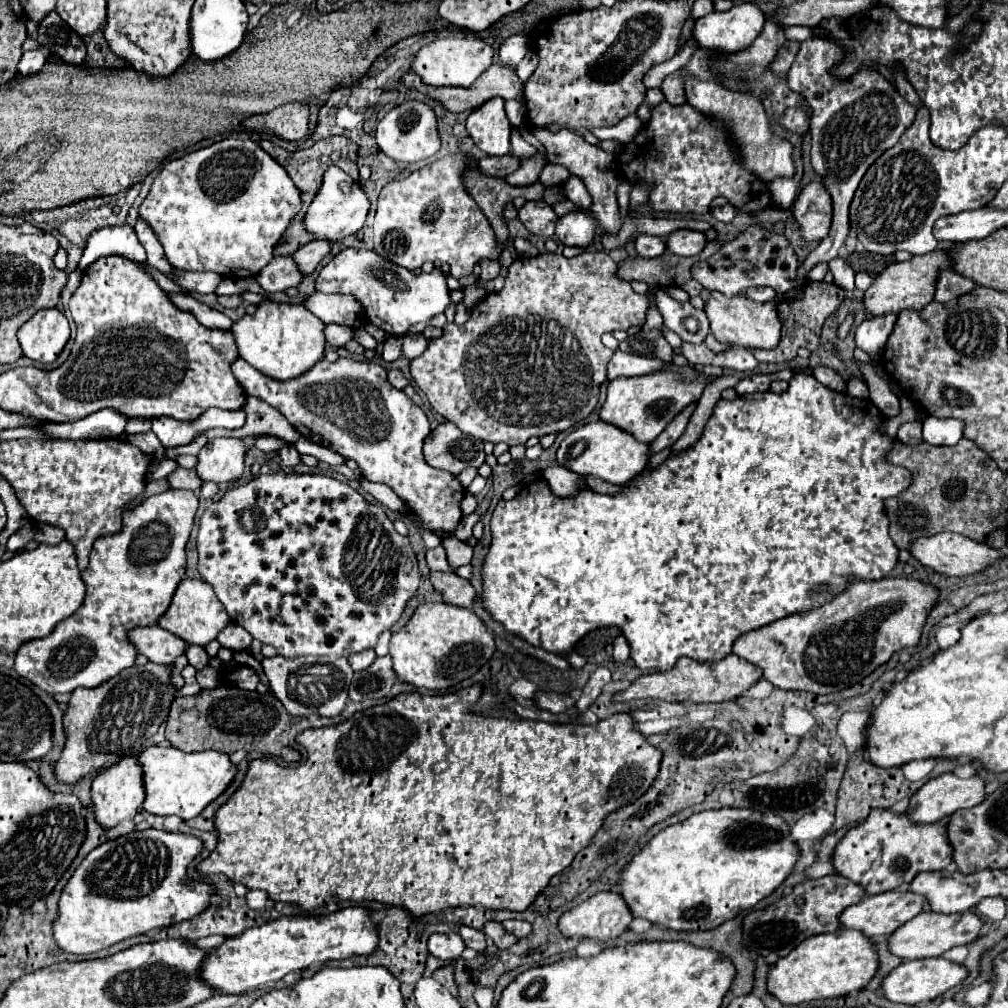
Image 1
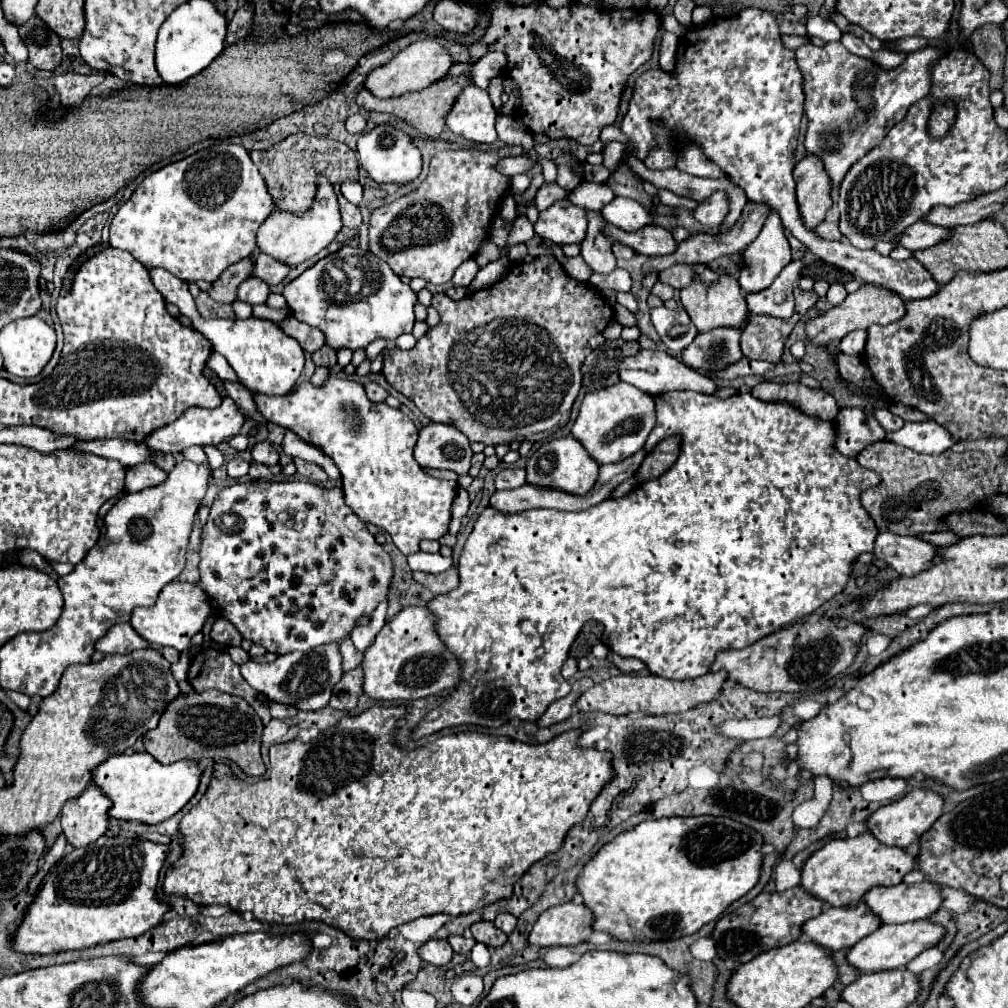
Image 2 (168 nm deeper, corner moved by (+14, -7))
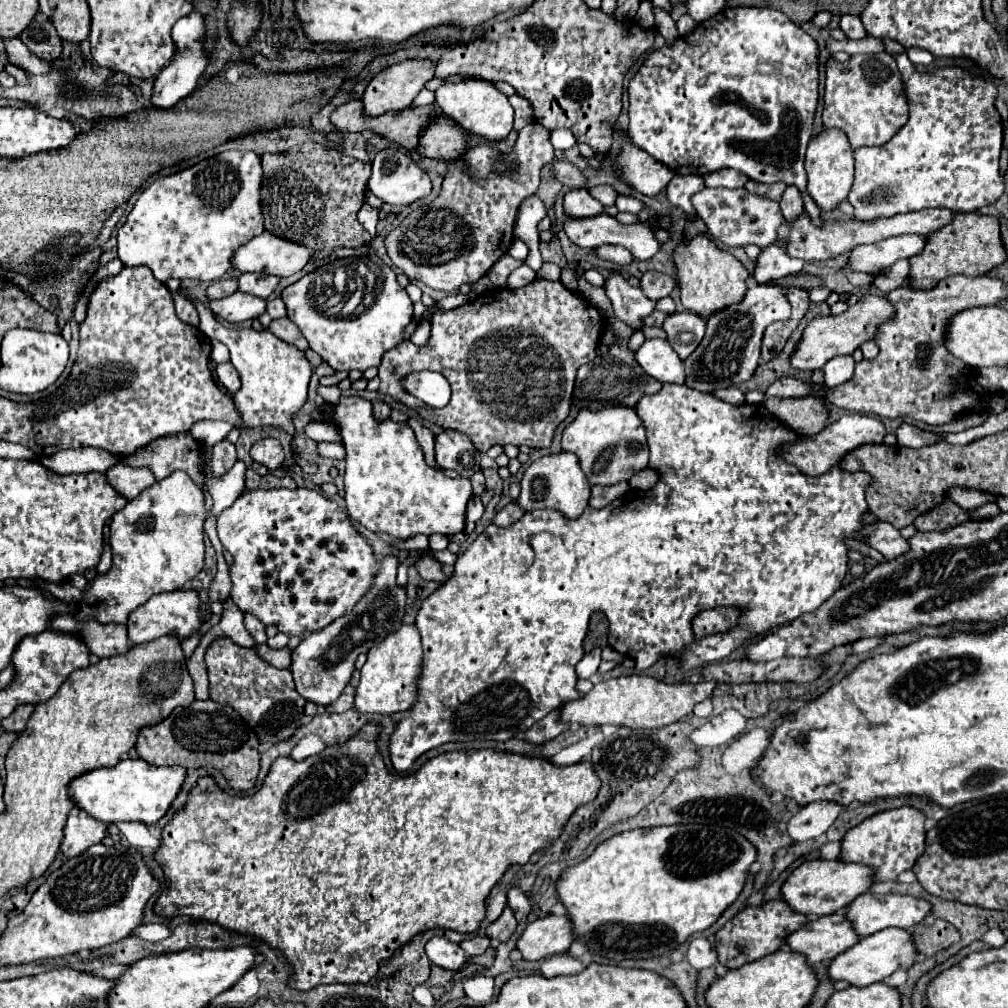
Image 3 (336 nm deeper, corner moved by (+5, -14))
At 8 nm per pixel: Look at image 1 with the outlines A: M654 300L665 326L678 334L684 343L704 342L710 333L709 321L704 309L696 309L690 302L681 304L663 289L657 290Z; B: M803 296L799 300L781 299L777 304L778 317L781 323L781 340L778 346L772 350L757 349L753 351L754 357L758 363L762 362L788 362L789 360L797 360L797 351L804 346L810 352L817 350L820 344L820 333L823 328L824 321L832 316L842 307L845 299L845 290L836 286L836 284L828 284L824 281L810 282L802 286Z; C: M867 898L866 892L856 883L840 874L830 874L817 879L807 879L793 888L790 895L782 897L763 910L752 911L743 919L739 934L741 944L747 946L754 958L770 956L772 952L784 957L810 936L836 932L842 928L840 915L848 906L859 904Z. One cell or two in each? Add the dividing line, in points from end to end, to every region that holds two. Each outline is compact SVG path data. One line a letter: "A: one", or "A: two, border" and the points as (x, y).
A: one
B: one
C: one

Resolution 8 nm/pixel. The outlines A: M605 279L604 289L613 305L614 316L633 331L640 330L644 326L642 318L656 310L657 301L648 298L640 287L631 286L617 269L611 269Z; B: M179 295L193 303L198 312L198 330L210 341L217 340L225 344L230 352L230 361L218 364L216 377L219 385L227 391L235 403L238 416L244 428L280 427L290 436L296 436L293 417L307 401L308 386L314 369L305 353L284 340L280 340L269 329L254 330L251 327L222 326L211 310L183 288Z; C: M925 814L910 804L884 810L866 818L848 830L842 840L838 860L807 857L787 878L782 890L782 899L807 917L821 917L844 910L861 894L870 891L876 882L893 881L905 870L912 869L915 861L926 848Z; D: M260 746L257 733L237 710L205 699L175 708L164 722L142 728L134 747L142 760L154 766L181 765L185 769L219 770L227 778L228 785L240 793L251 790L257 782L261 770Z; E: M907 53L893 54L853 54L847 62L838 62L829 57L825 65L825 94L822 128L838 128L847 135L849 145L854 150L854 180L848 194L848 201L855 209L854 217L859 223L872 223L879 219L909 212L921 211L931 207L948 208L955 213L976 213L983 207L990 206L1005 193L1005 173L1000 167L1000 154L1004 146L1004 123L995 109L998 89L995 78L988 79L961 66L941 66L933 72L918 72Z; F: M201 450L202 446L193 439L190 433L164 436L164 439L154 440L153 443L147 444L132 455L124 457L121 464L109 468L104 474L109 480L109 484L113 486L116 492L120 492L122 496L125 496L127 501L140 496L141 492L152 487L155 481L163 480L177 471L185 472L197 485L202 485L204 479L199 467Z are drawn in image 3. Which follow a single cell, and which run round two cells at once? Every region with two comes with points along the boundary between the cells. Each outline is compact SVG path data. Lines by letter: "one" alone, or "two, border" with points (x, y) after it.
A: one
B: two, border (230, 360), (238, 375), (240, 384), (240, 387), (231, 396)
C: two, border (839, 859), (868, 865), (874, 872), (875, 883)
D: one
E: two, border (892, 56), (908, 99), (908, 118), (883, 145), (863, 146), (854, 151)
F: two, border (122, 463), (146, 467), (156, 480)

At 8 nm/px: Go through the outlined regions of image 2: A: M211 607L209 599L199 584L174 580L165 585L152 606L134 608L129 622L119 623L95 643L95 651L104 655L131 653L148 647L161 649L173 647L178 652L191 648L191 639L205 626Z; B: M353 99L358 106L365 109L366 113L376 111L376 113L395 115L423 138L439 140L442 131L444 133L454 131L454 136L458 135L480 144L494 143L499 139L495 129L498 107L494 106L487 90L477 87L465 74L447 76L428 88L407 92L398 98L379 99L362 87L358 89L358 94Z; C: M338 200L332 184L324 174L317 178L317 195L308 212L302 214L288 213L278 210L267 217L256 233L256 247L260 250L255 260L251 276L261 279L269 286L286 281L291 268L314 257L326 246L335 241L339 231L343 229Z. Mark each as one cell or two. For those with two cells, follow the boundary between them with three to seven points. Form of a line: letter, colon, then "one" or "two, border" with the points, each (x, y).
A: two, border (129, 622), (139, 634), (151, 645)
B: two, border (471, 83), (458, 94), (443, 117), (446, 130)
C: two, border (260, 253), (264, 252), (291, 267)

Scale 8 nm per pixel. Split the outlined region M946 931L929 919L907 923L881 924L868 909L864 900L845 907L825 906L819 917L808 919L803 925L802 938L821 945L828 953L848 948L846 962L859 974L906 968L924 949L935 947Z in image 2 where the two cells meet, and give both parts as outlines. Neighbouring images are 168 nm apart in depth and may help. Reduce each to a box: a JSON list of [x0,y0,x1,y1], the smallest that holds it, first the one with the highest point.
[[802,900,881,953],[846,919,945,974]]

